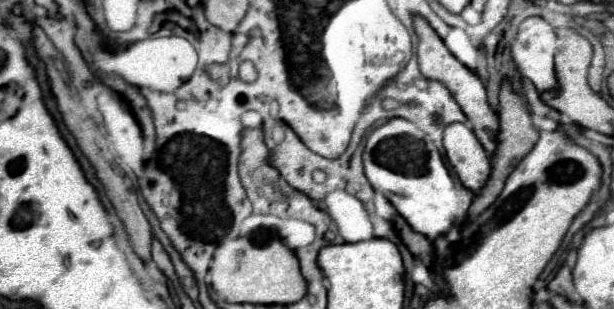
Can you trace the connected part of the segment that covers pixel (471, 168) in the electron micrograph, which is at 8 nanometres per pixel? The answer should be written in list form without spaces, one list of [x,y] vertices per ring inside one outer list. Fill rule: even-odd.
[[[464,123],[448,125],[444,129],[444,149],[464,187],[478,193],[490,177],[492,163],[474,131]]]

